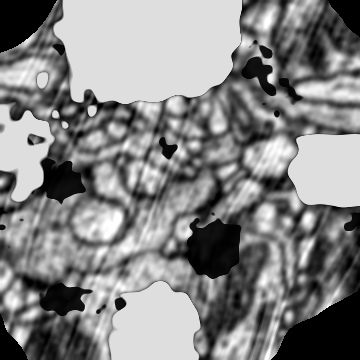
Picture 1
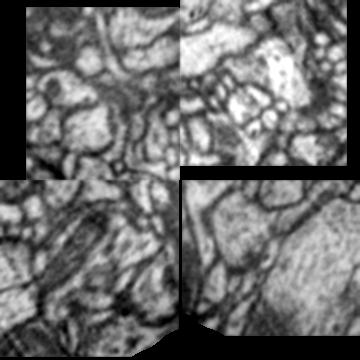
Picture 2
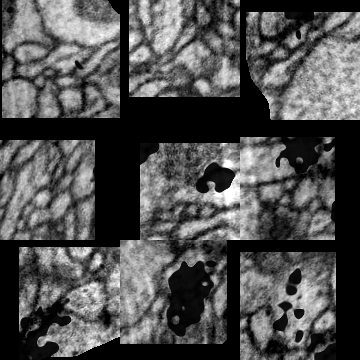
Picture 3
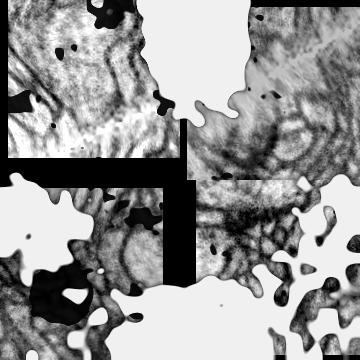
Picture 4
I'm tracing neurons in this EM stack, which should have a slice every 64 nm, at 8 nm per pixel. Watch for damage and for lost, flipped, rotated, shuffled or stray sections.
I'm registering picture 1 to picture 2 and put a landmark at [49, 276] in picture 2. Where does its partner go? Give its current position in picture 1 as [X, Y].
[224, 307]

